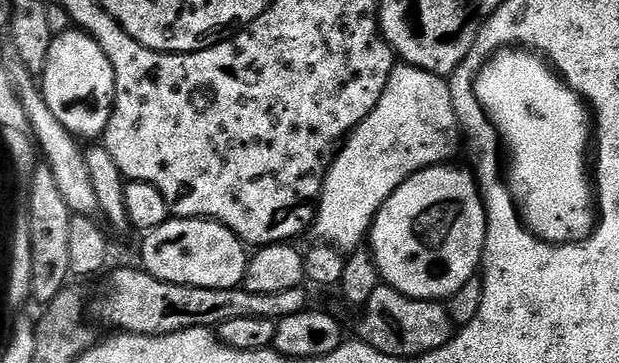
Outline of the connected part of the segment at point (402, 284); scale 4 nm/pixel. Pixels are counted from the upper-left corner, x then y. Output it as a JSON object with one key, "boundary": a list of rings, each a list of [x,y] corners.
{"boundary":[[[454,166],[426,167],[408,177],[408,181],[384,201],[368,232],[368,250],[374,257],[381,282],[413,299],[445,301],[460,289],[460,285],[464,285],[464,281],[475,278],[482,266],[486,206],[482,204],[482,195],[473,174]]]}

